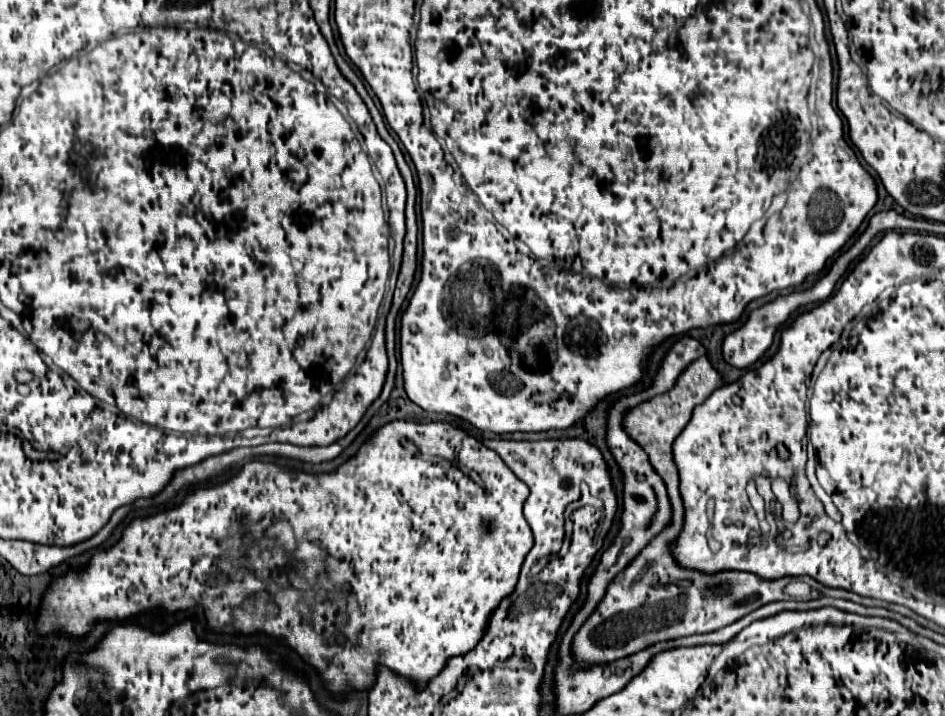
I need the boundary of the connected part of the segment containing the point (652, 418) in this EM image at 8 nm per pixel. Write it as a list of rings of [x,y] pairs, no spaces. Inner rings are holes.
[[[700,357],[680,375],[676,387],[670,393],[654,397],[652,401],[646,401],[646,403],[634,407],[626,415],[628,435],[642,445],[642,449],[652,459],[654,469],[664,477],[664,483],[668,487],[668,495],[670,495],[670,501],[672,501],[672,511],[674,513],[682,511],[682,517],[684,517],[684,505],[682,505],[682,497],[680,497],[680,491],[678,491],[678,481],[680,479],[678,479],[678,469],[676,469],[674,455],[672,455],[672,443],[680,435],[680,431],[686,427],[686,423],[690,421],[694,407],[698,403],[704,403],[722,385],[724,385],[724,377],[710,365],[710,361],[706,357]]]

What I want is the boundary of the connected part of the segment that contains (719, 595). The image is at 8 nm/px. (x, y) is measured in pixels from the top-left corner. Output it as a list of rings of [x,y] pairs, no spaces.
[[[676,517],[672,519],[670,529],[664,529],[660,537],[624,569],[608,587],[600,609],[586,621],[574,639],[574,655],[580,665],[608,663],[620,657],[638,653],[654,643],[670,641],[694,633],[710,633],[720,627],[726,627],[740,617],[752,613],[754,609],[768,605],[772,601],[790,599],[784,593],[784,587],[792,581],[804,581],[812,587],[812,599],[820,597],[846,597],[854,603],[860,603],[862,597],[842,589],[828,589],[812,577],[780,577],[780,579],[762,579],[760,575],[746,571],[718,571],[702,573],[698,569],[682,567],[672,557],[672,545],[682,533],[682,527]]]

